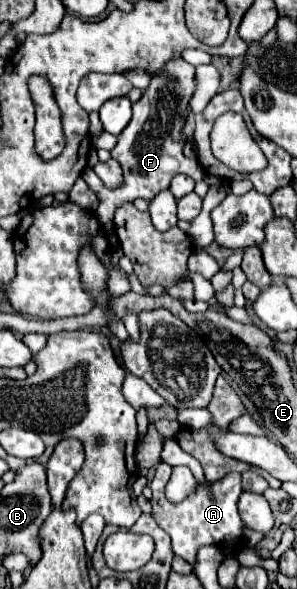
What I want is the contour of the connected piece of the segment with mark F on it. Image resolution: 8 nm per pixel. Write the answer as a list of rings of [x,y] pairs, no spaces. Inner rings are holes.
[[[183,58],[167,62],[163,70],[153,74],[149,88],[143,92],[143,98],[133,104],[133,118],[127,124],[127,130],[123,130],[123,134],[117,136],[119,142],[111,150],[111,156],[123,168],[123,182],[117,188],[107,188],[91,170],[83,174],[83,180],[99,198],[95,216],[103,224],[103,228],[105,224],[113,224],[113,214],[123,202],[133,202],[135,198],[143,200],[155,198],[161,190],[169,188],[169,182],[177,174],[187,174],[193,180],[203,178],[205,172],[199,166],[199,162],[183,156],[185,138],[181,130],[193,90],[195,90],[195,68],[187,64]]]

